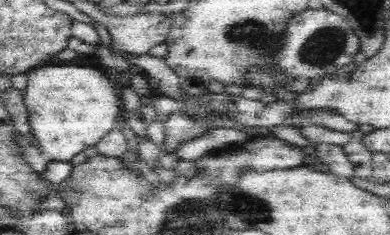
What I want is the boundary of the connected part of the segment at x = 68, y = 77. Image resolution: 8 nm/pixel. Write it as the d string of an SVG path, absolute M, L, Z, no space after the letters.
M47 65L39 66L31 69L26 73L27 84L26 89L23 91L24 103L26 106L26 111L28 112L31 132L33 134L34 142L39 148L41 154L47 154L52 161L59 162L71 162L71 158L79 152L83 152L87 146L95 146L105 134L107 134L115 125L119 125L123 110L121 110L120 96L117 95L116 90L111 86L111 82L107 77L100 73L97 69L93 67L77 66L77 65Z

